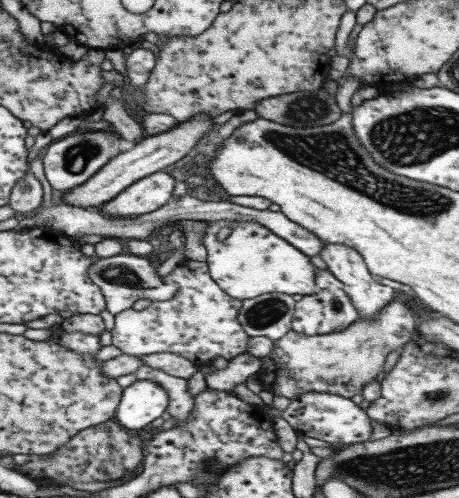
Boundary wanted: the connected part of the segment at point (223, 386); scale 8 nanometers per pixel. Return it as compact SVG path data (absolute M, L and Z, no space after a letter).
M248 352L239 353L228 360L226 368L208 372L205 376L207 388L233 391L235 386L245 383L248 377L258 374L261 365L261 358Z

